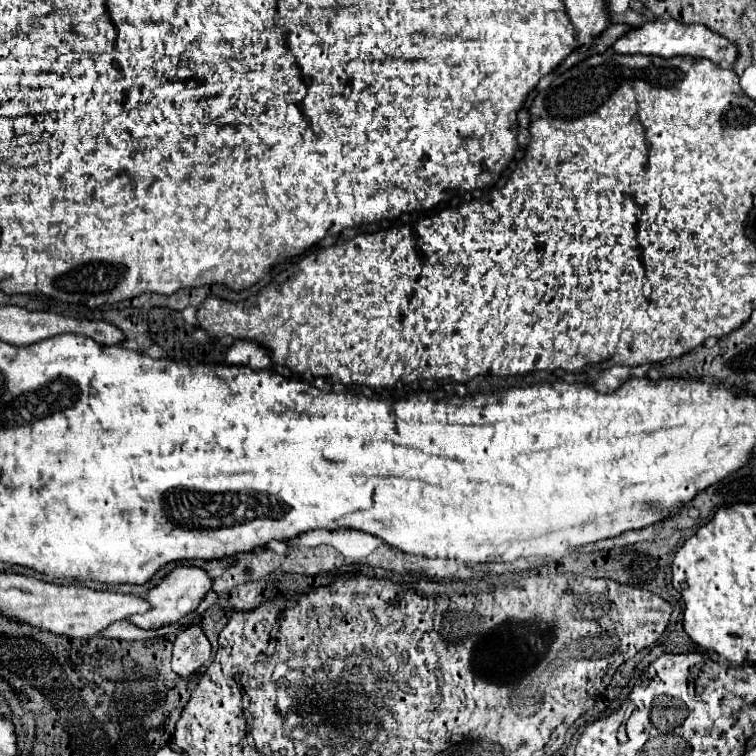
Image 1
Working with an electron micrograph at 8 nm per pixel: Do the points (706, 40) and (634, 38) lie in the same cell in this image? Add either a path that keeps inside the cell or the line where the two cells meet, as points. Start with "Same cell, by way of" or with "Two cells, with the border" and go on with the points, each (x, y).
Same cell, by way of (666, 40)

